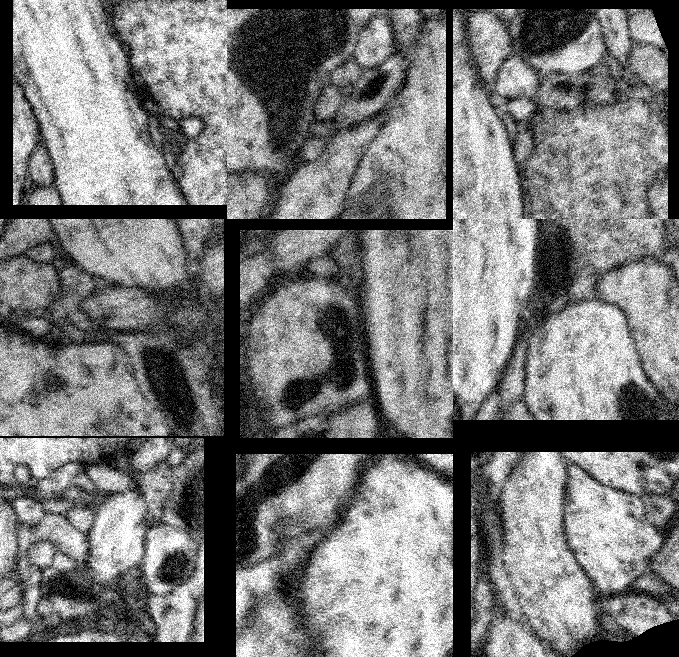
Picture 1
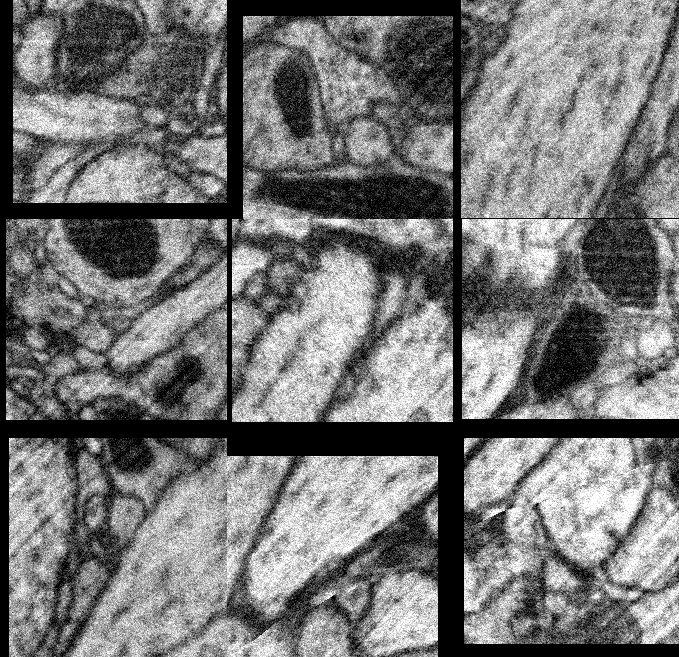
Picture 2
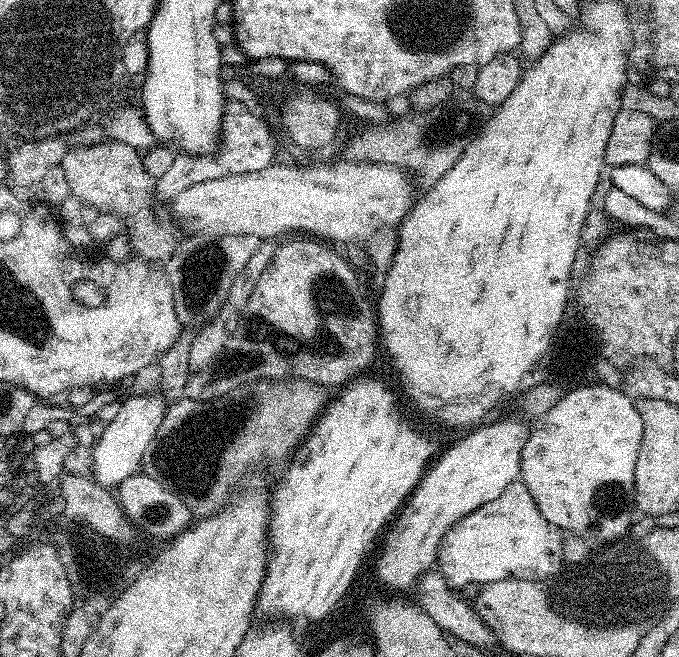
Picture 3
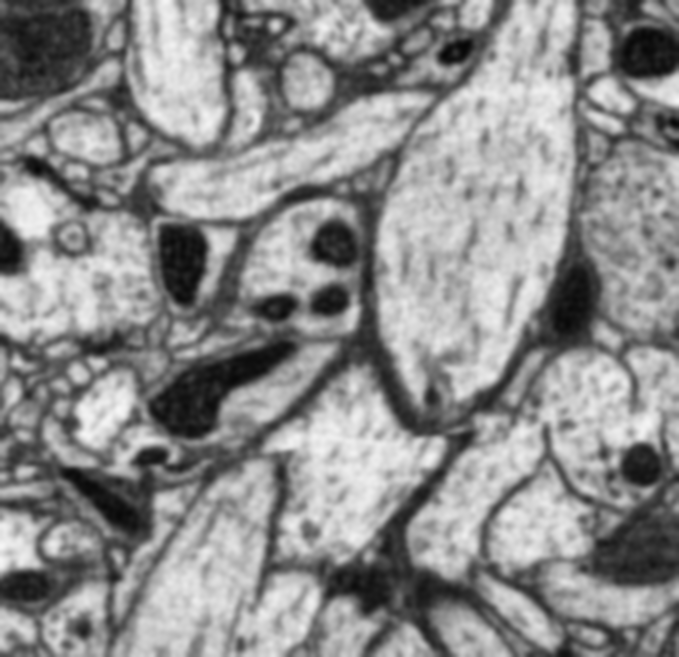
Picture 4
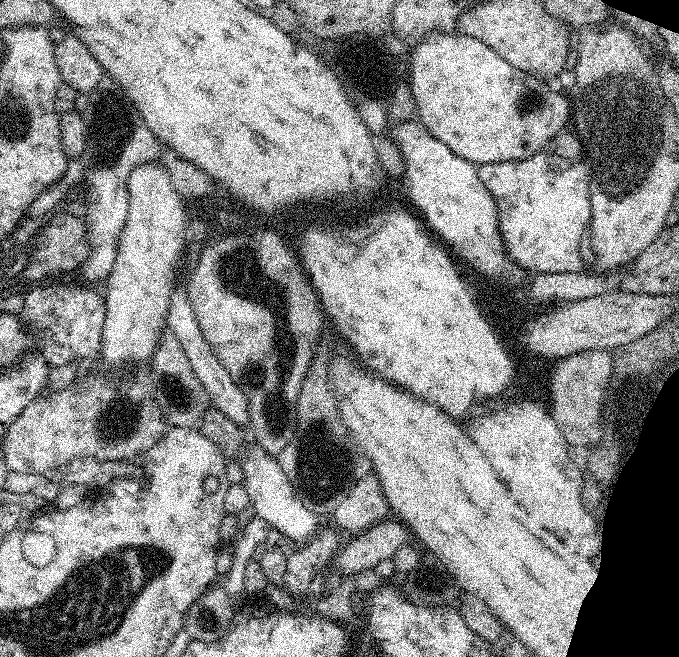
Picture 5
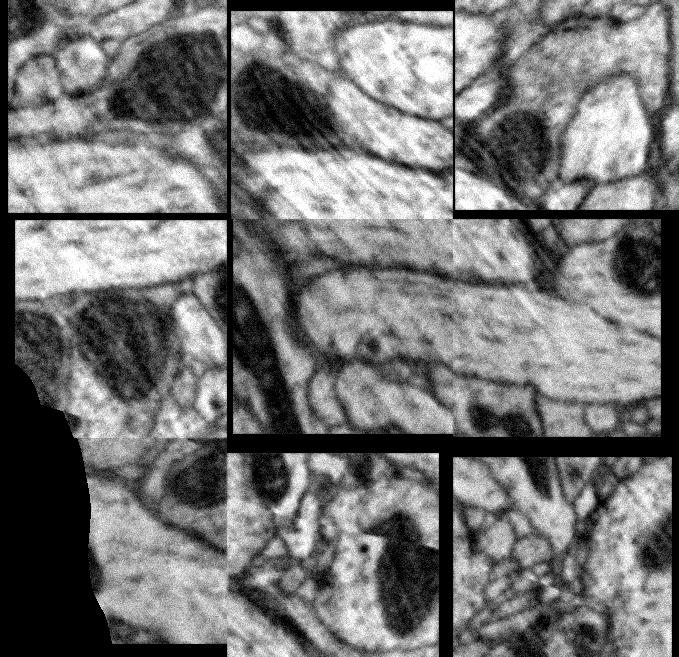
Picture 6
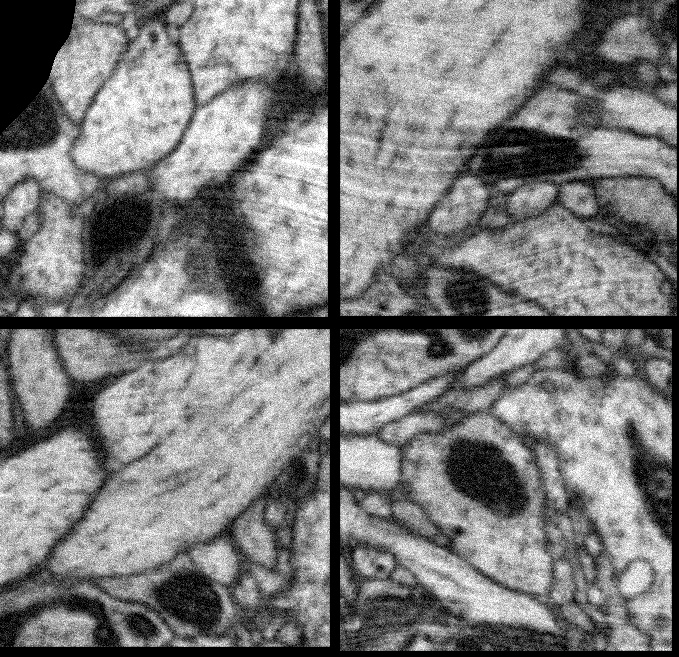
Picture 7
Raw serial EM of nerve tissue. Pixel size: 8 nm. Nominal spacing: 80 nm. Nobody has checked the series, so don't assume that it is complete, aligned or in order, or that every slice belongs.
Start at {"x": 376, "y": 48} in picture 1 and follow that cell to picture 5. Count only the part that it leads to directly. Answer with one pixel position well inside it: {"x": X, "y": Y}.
{"x": 80, "y": 71}

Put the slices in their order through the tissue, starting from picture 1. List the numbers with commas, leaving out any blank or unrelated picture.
1, 4, 3, 5, 7, 2, 6

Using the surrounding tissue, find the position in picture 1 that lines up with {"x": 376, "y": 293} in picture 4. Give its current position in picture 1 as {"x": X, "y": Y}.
{"x": 381, "y": 365}

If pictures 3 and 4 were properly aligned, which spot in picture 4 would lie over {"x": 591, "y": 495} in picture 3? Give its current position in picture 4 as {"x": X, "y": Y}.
{"x": 618, "y": 462}

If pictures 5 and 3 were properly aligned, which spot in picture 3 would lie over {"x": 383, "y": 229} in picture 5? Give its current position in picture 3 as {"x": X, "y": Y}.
{"x": 424, "y": 421}

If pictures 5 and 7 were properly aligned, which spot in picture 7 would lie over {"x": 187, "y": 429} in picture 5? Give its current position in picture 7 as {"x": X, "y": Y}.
{"x": 486, "y": 409}

